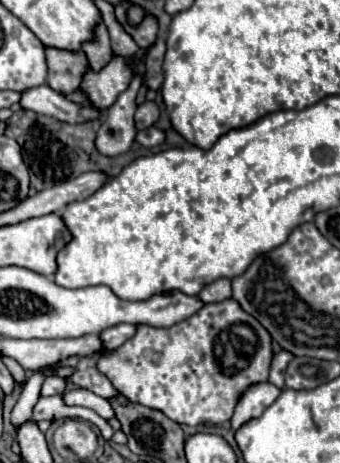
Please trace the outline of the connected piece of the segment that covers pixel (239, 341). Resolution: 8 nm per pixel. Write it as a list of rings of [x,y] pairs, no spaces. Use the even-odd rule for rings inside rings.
[[[226,299],[222,303],[204,305],[202,311],[194,313],[192,317],[180,323],[174,323],[168,329],[144,323],[138,325],[136,335],[130,337],[118,349],[100,355],[96,367],[132,403],[158,409],[168,419],[180,425],[202,425],[202,423],[220,425],[232,417],[236,401],[250,385],[268,381],[272,355],[274,349],[270,333],[252,315],[248,315],[238,301]]]

